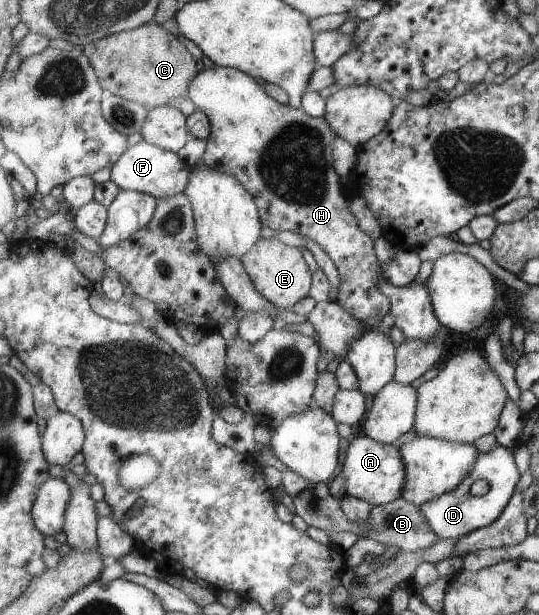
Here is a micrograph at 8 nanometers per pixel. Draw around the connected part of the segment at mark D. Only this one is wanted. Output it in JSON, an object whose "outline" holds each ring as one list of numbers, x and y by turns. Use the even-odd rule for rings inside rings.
{"outline":[[499,445,488,453,480,453,472,471,460,482,460,485,451,492,445,493,432,501,422,504,421,510,431,525,431,528,441,538,454,538,459,540,469,533,494,523,511,503,516,487,522,477,516,463,515,449],[478,479,485,479,489,490,485,495,474,496,470,493,472,483]]}

